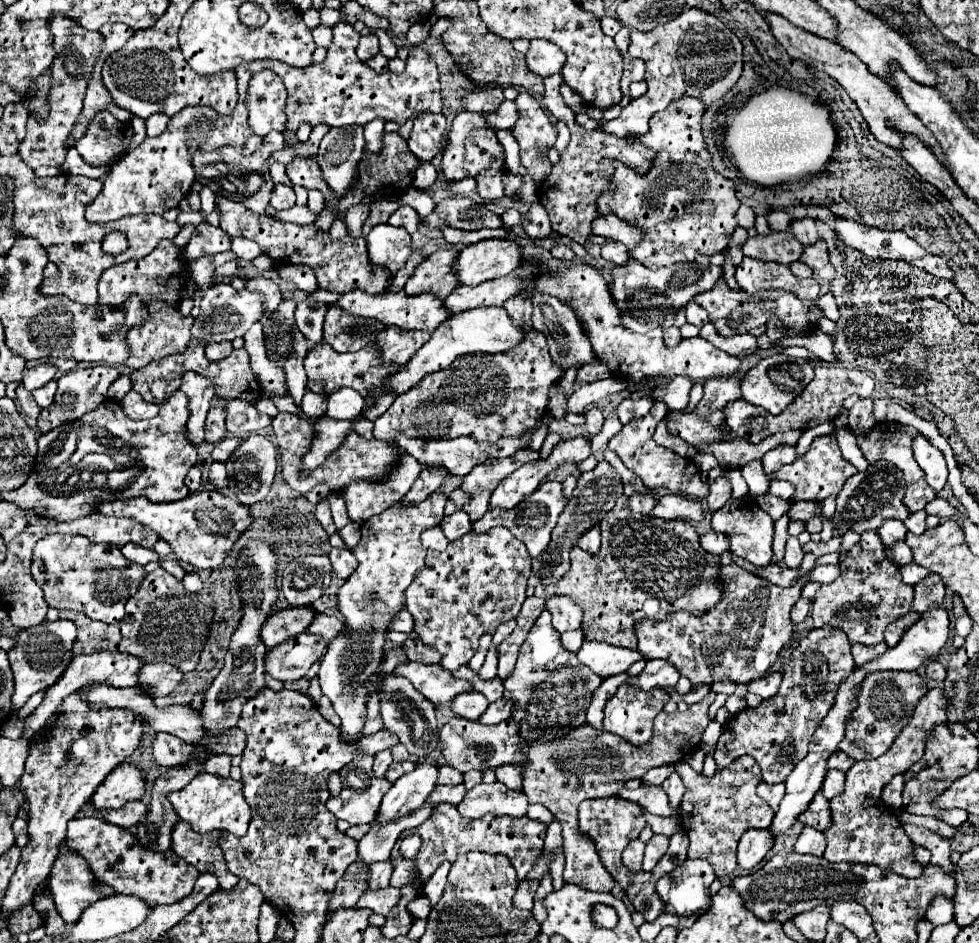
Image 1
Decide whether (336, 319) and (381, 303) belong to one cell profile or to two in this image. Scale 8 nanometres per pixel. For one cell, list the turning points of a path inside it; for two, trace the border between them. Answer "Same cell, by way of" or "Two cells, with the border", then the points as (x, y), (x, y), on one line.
Two cells, with the border (333, 305), (355, 316), (374, 318), (375, 320), (382, 322), (386, 326)

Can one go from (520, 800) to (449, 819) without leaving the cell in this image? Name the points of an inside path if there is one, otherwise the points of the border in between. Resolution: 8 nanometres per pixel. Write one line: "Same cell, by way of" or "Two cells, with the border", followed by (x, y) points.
Two cells, with the border (456, 805), (458, 813), (470, 819), (482, 818), (485, 814), (513, 818), (522, 818), (524, 815), (527, 815)

